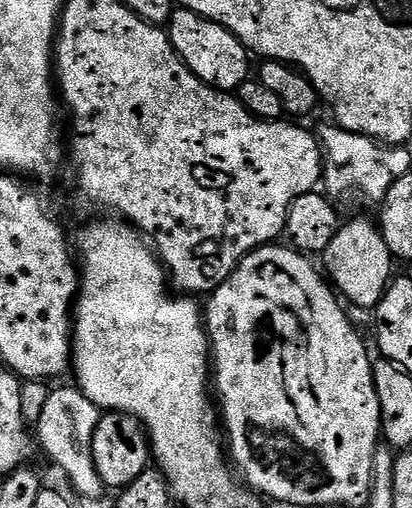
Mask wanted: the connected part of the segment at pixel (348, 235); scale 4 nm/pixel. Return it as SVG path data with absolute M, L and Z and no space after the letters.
M350 221L347 225L345 222L339 228L336 239L328 243L320 261L326 264L324 273L332 282L333 288L358 309L372 311L377 307L386 286L392 280L392 272L390 273L392 258L382 238L381 228L375 222L374 225L370 221Z

